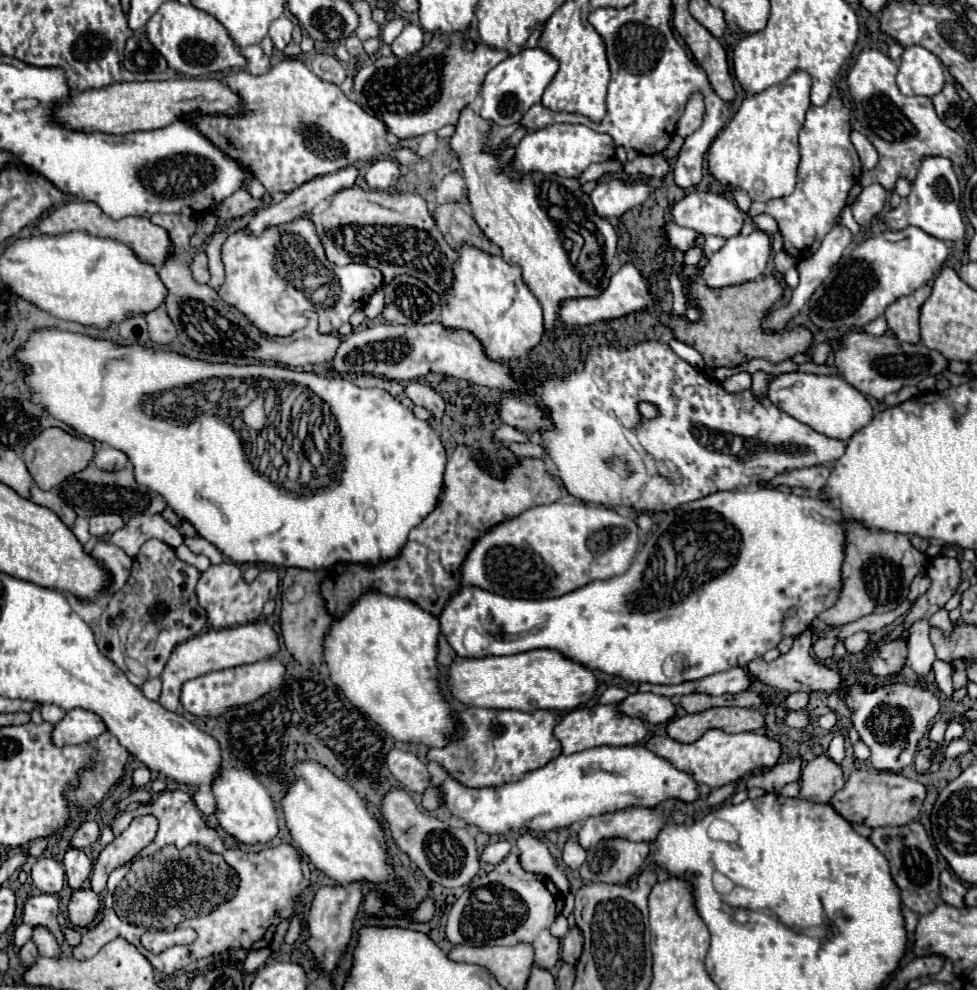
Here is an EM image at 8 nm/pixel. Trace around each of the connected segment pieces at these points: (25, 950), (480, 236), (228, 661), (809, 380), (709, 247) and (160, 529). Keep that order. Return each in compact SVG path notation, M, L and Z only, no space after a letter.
M28 940L22 948L20 948L20 960L22 960L22 966L28 966L32 964L32 960L36 960L38 956L38 950L36 950L36 944L32 940Z
M448 202L432 210L438 230L452 248L458 248L462 242L468 242L484 252L500 254L500 248L480 230L472 214L464 212L458 202Z
M250 622L244 626L234 626L234 628L220 628L220 630L210 630L206 634L194 636L182 644L178 644L172 650L172 656L168 664L164 666L160 678L162 678L162 694L160 694L160 704L168 710L178 710L180 702L180 688L184 680L214 672L214 670L224 670L232 666L242 666L242 664L252 664L256 660L270 658L272 654L278 652L278 638L276 632L272 630L270 624L266 622Z
M802 372L780 374L772 380L768 388L768 398L776 408L784 410L792 418L836 440L848 440L854 432L864 428L864 424L868 424L874 416L870 400L840 376L818 376Z
M706 236L704 238L704 252L706 254L718 252L722 246L724 246L724 238L720 238L720 236Z
M140 514L130 518L124 528L116 530L108 542L122 548L130 558L134 558L140 546L150 538L158 538L172 548L178 548L184 540L180 530L168 524L160 514Z

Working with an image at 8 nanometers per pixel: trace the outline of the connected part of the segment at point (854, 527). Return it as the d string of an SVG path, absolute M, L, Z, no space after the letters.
M858 522L846 524L846 558L842 566L842 592L838 602L824 610L818 618L832 628L840 628L872 612L882 614L894 610L908 596L910 582L928 568L928 558L910 544L906 534L868 530Z

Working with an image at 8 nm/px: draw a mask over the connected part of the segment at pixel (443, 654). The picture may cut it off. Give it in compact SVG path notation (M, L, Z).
M440 636L440 638L438 638L438 664L442 664L442 666L450 666L454 658L456 658L454 648L446 642L444 636Z

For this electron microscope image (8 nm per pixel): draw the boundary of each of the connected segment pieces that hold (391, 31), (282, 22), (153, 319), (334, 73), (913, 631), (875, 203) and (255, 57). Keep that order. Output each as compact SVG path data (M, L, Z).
M394 19L386 23L382 31L382 39L385 44L392 42L400 35L404 27L402 19Z
M280 16L278 20L274 20L270 24L270 38L274 42L274 48L278 52L282 52L286 48L286 44L290 42L290 34L292 34L292 28L294 24L286 18L286 16Z
M158 306L154 312L144 314L144 318L148 322L150 338L154 344L168 344L176 338L176 328L174 328L172 320L168 318L164 306Z
M316 54L312 58L312 72L320 80L336 84L336 86L340 86L348 76L346 66L336 56L330 56L330 54Z
M916 620L908 628L908 664L920 678L932 672L932 662L936 660L932 642L928 638L928 630L928 620Z
M872 184L872 186L866 186L862 190L862 194L858 196L858 200L852 204L852 214L854 214L854 220L864 226L868 224L876 214L882 212L886 204L886 190L880 186L880 184Z
M260 46L240 48L240 54L248 60L246 70L248 70L252 76L260 76L260 74L268 72L268 68L270 68L270 56L266 56Z

